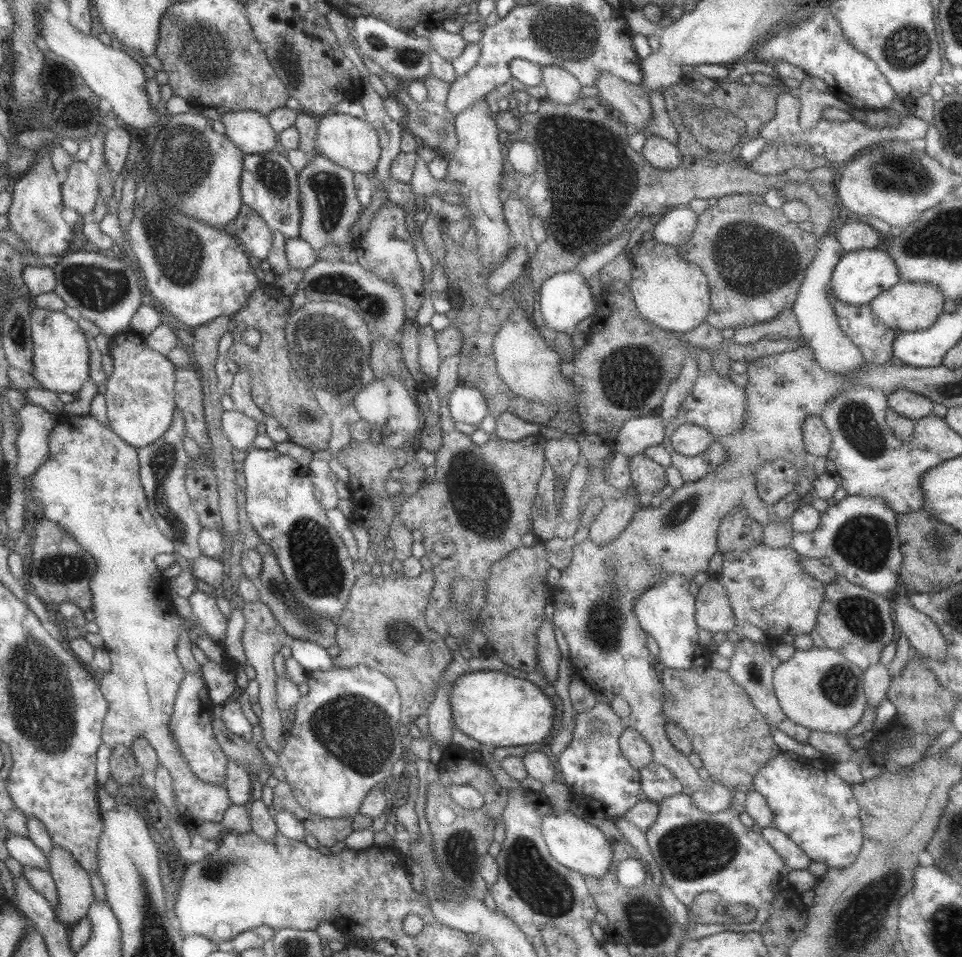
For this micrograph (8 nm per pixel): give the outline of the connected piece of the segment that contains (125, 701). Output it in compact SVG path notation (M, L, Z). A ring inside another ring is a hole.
M60 415L47 433L47 446L49 452L46 459L33 472L26 493L35 506L41 506L41 518L54 522L71 536L89 553L96 566L88 582L90 609L94 614L93 622L99 628L98 634L103 640L102 648L107 652L110 662L109 671L99 674L99 688L108 704L108 712L102 720L100 739L111 749L116 744L132 748L136 738L144 738L156 752L158 764L170 772L177 814L189 822L195 818L220 822L225 810L231 805L226 788L224 785L201 782L194 777L177 750L168 727L174 698L185 675L176 655L183 622L179 620L180 617L170 602L171 588L167 577L153 562L156 554L171 554L174 548L172 542L161 534L149 512L138 474L137 449L123 442L106 424L90 415Z

